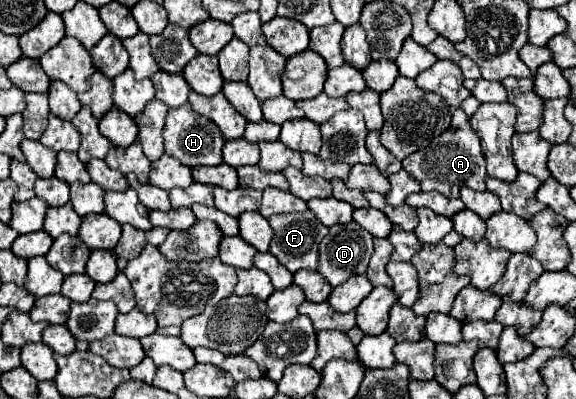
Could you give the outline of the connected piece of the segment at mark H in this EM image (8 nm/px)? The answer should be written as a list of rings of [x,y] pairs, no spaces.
[[[190,103],[170,109],[166,117],[166,127],[164,127],[164,147],[166,153],[174,159],[178,159],[182,165],[196,167],[196,165],[218,165],[222,163],[222,145],[224,137],[218,129],[218,125],[202,115],[198,115]]]

